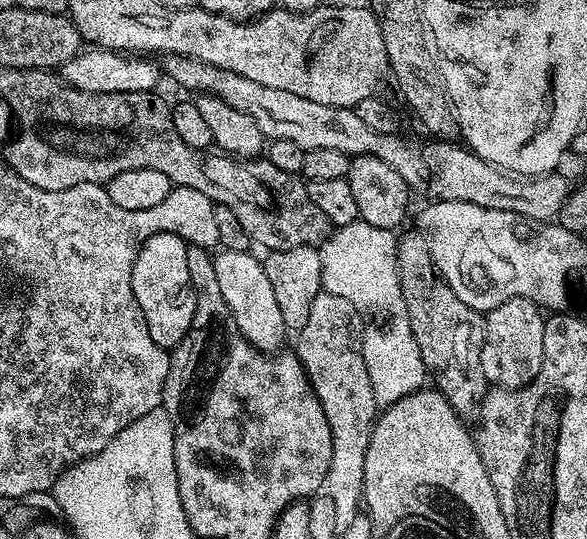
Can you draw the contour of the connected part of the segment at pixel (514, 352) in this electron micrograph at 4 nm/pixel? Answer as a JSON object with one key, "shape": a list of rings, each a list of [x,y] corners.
{"shape":[[[531,298],[504,300],[496,308],[485,311],[486,335],[484,348],[480,352],[480,364],[491,387],[518,390],[536,376],[544,360],[544,328],[546,318],[543,311]]]}

